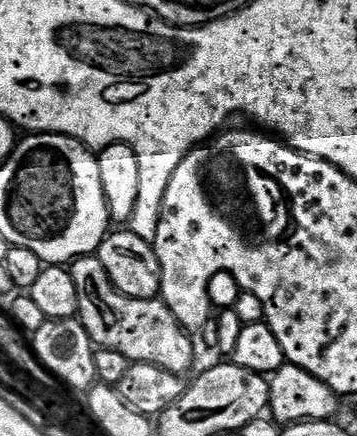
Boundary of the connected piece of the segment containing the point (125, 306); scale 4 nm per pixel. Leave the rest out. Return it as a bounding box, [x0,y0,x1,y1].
[69,255,194,376]

